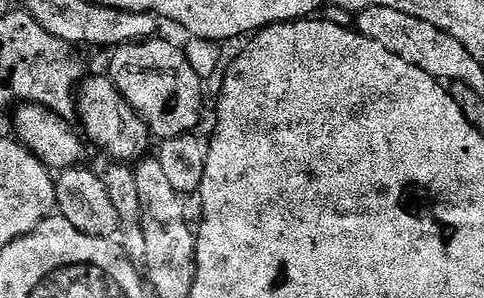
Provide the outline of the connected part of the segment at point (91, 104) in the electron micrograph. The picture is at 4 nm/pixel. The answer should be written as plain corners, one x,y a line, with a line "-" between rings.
106,75
91,76
77,88
77,120
83,123
83,132
115,162
135,162
147,151
149,129
145,121
129,106
117,86

